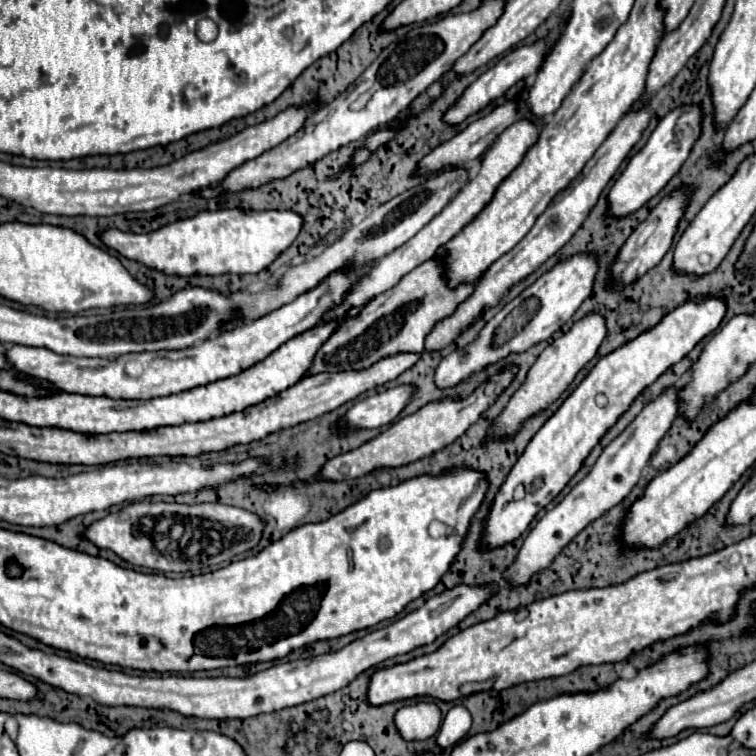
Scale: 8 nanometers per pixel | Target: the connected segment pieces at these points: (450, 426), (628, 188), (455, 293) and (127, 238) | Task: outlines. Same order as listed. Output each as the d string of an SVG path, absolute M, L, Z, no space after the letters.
M507 367L503 373L497 373L495 377L491 377L487 383L477 387L473 391L473 395L469 395L467 399L463 399L459 403L453 401L453 399L443 399L443 401L429 403L429 405L421 407L417 413L413 413L409 417L403 417L401 421L393 423L387 431L377 435L375 439L363 443L359 449L353 449L349 453L341 453L341 455L329 459L319 471L321 479L325 479L325 481L343 481L343 479L347 479L347 475L351 479L355 479L355 477L363 477L363 475L367 475L375 469L381 469L381 467L409 465L417 459L423 459L427 455L433 455L433 453L441 451L443 447L453 443L457 437L461 437L481 417L481 413L513 381L515 373L517 373L517 367Z
M681 107L681 111L671 111L669 115L665 115L665 119L659 121L647 145L629 159L625 171L613 183L607 195L607 215L619 219L639 211L653 195L657 195L669 183L669 179L681 169L681 163L685 163L695 139L701 133L699 115L701 111L689 111L689 107Z
M429 259L407 273L395 287L371 299L357 315L345 317L343 323L337 325L329 339L319 347L311 367L303 377L325 371L361 371L397 353L421 353L425 335L433 329L433 323L437 323L437 319L443 319L445 315L453 315L457 303L465 301L475 287L475 283L467 283L457 289L449 289L441 279L441 273L443 263Z
M217 209L201 211L193 217L163 225L157 231L137 235L109 229L101 235L103 243L123 257L137 261L165 275L223 275L223 273L259 273L283 253L301 231L303 219L293 211L243 211Z

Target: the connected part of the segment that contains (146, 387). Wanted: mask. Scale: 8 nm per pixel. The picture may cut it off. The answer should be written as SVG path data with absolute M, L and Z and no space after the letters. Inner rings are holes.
M333 273L313 291L297 297L293 303L255 319L253 323L237 325L231 331L225 331L217 339L207 339L205 343L193 345L181 351L155 351L155 353L129 353L115 359L91 359L91 357L71 357L59 355L45 347L27 347L27 345L5 345L7 363L23 375L31 375L33 379L49 381L57 389L65 393L79 395L103 395L109 399L153 399L173 395L177 391L187 391L189 387L199 387L205 383L213 383L217 379L225 379L237 375L267 355L271 355L281 343L287 343L301 331L311 329L319 323L321 315L341 303L343 295L349 291L349 285L357 279L357 275Z

